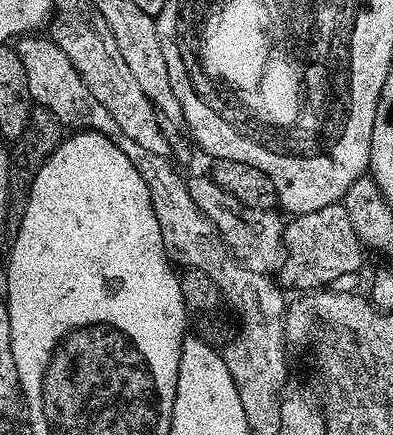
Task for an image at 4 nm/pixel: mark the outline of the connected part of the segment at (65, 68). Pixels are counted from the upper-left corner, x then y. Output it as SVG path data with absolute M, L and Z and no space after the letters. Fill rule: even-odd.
M31 33L17 40L16 46L20 53L20 61L24 61L24 73L28 77L28 93L31 100L37 106L48 109L58 118L63 128L77 129L78 131L95 131L104 135L104 129L108 127L108 109L96 101L92 95L92 89L84 85L80 73L68 61L68 53L55 45L49 37L43 39L37 34ZM74 127L74 128L70 128Z

